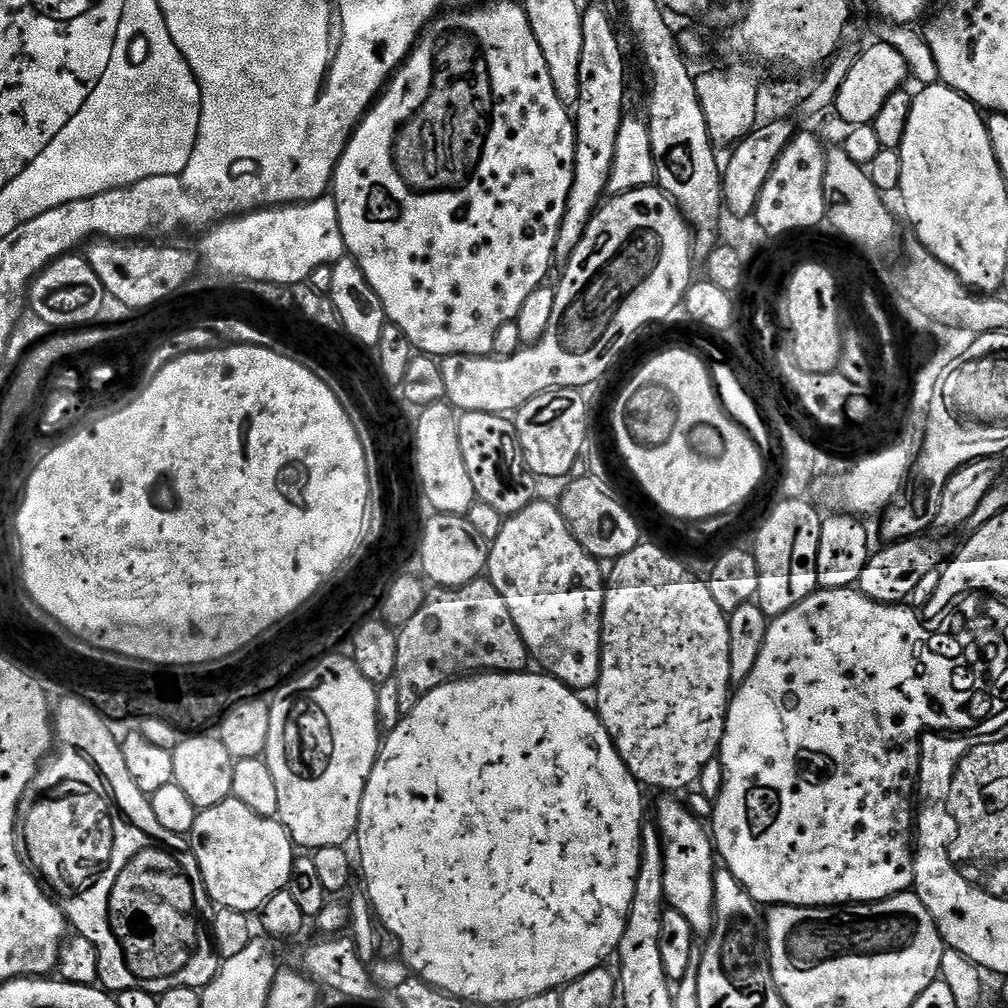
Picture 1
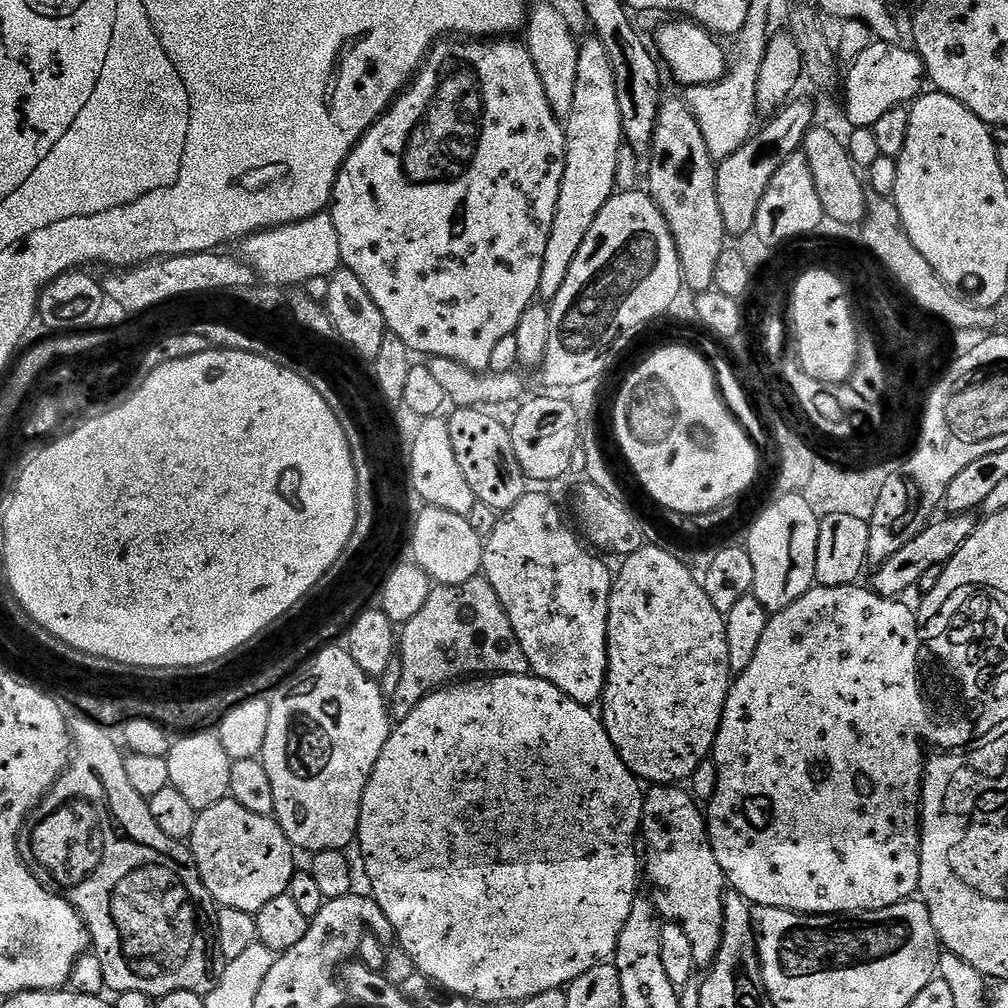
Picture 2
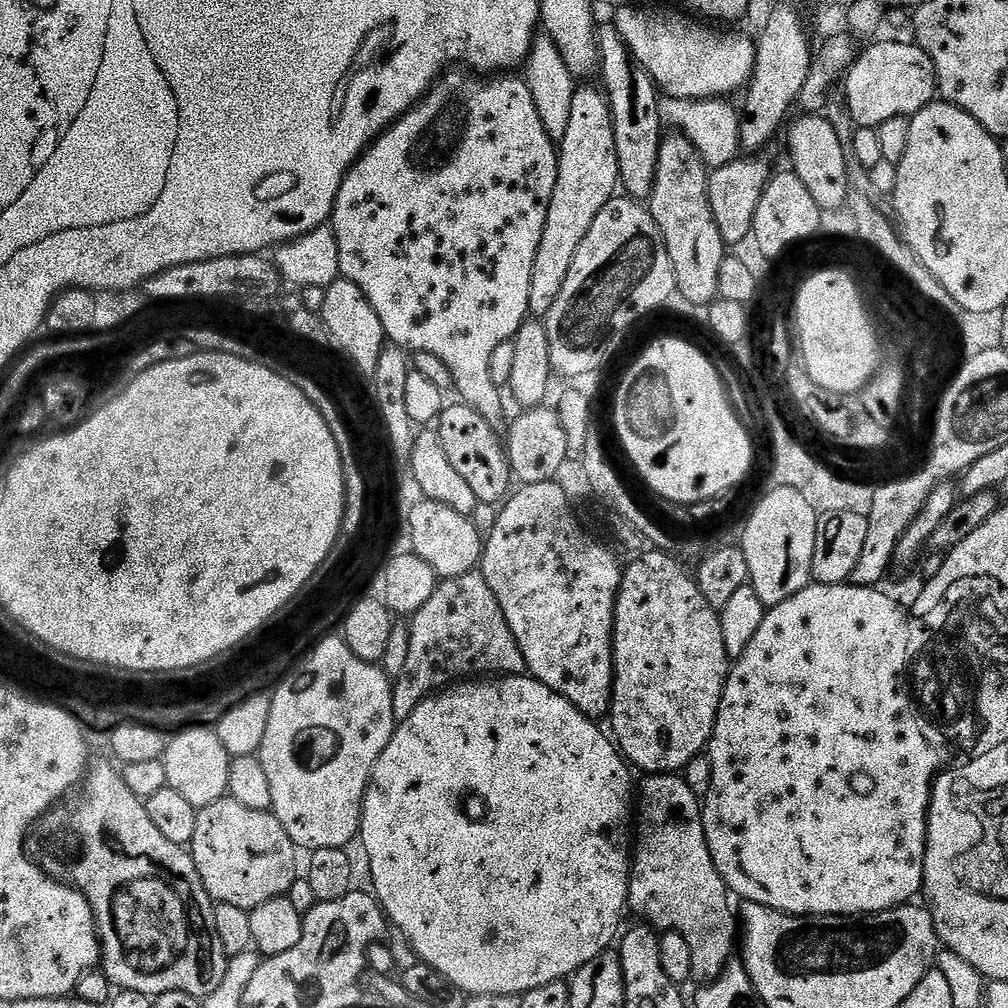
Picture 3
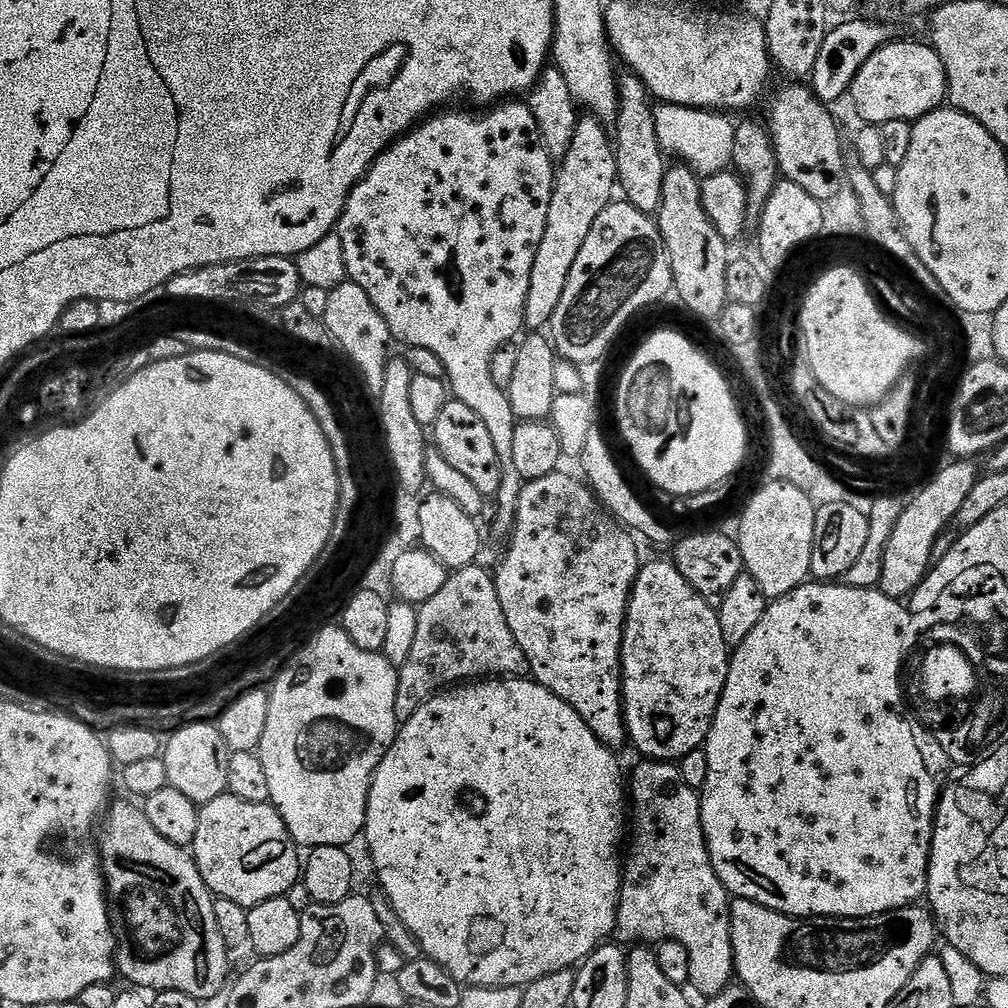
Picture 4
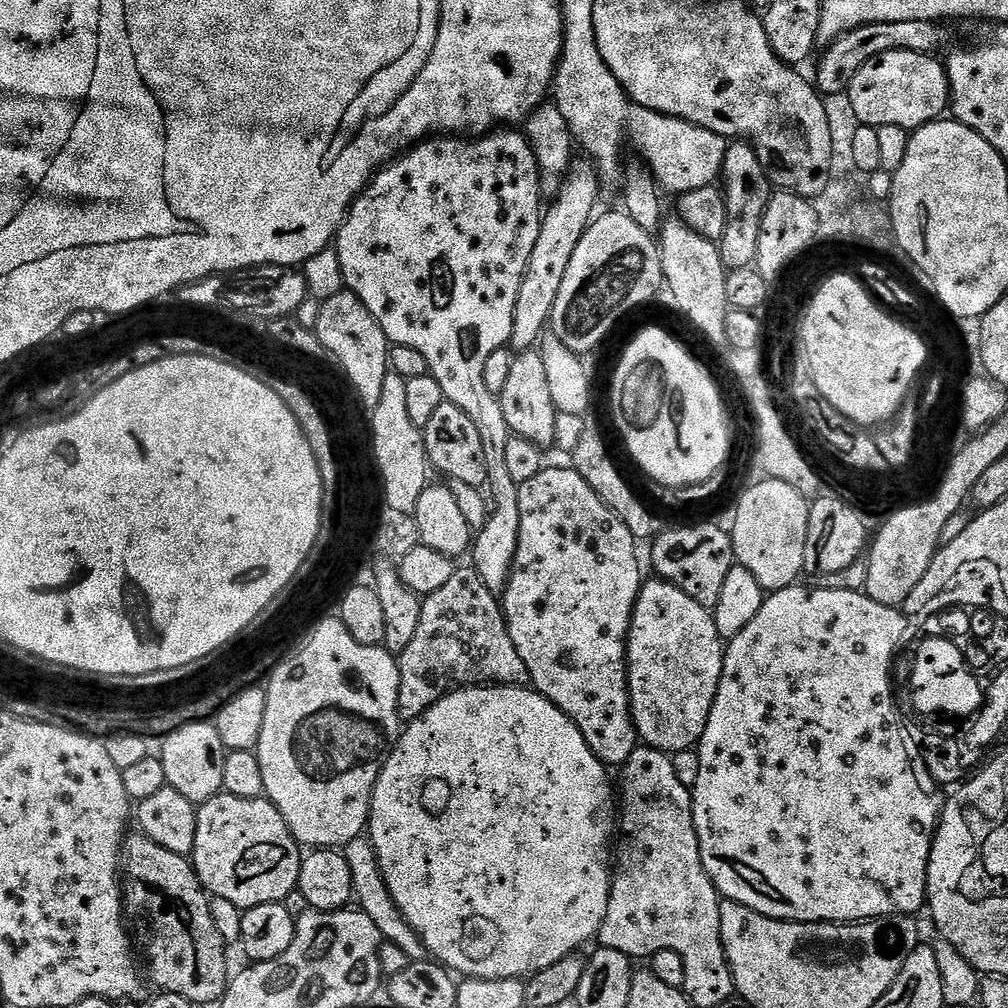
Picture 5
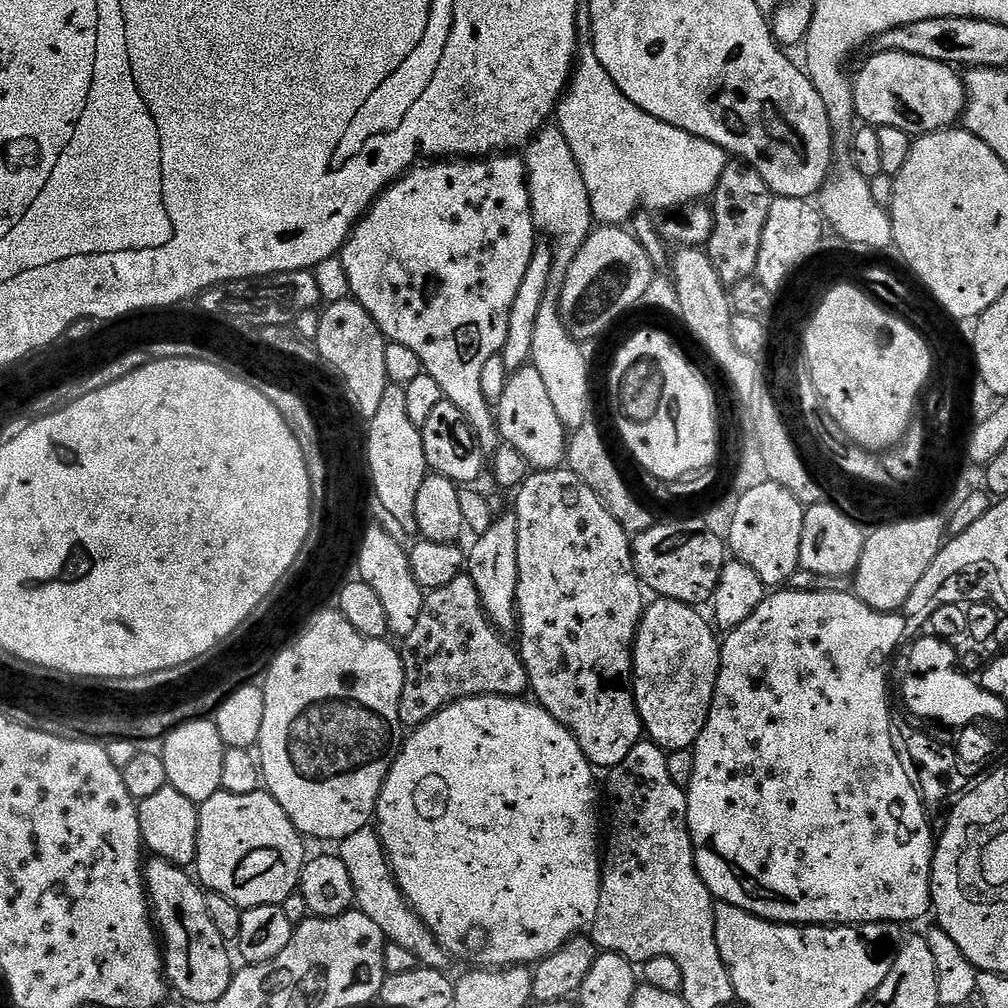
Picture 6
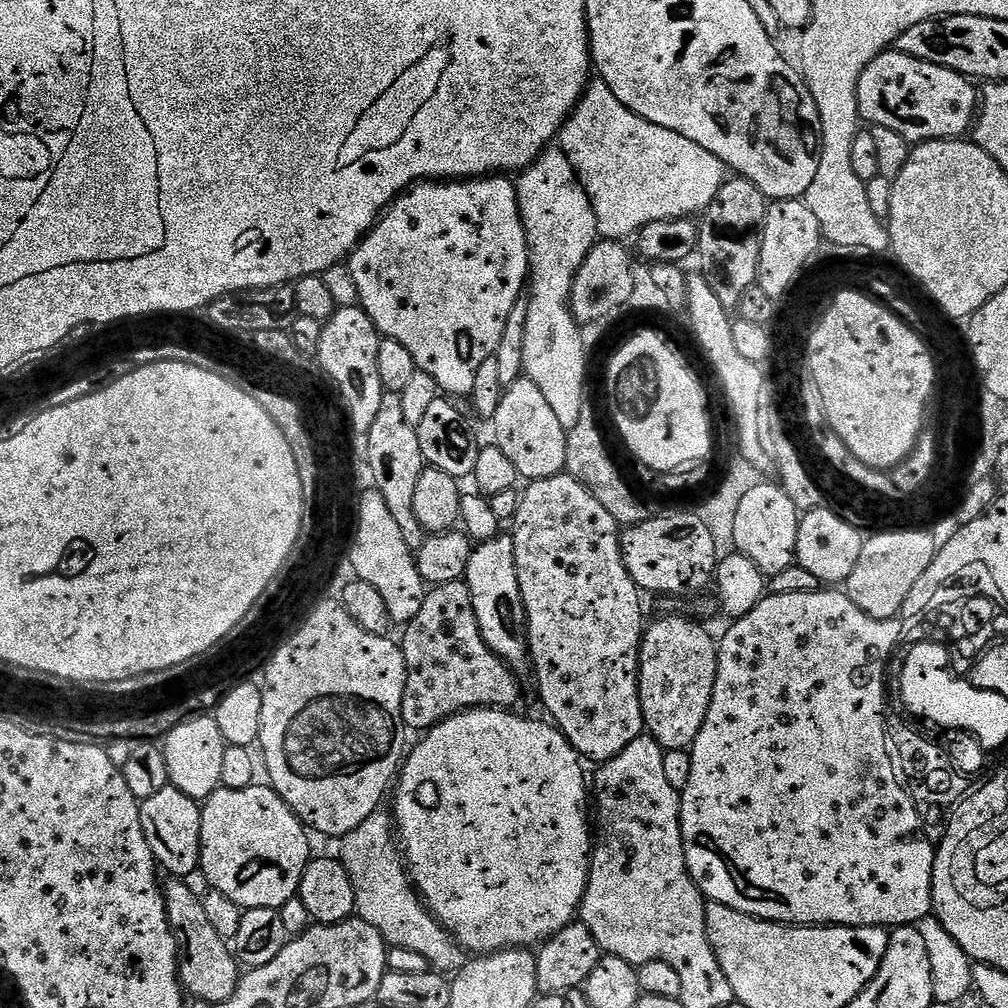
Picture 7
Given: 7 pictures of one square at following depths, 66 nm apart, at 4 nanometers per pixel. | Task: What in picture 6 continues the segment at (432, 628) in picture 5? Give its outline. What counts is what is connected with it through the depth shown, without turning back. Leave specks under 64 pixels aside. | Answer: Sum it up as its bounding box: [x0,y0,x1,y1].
[400,574,529,730]

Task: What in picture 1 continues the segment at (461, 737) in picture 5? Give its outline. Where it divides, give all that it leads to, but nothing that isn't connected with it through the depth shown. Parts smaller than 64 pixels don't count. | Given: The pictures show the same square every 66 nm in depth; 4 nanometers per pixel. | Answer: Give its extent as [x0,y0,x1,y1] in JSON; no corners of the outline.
[354,670,646,1006]

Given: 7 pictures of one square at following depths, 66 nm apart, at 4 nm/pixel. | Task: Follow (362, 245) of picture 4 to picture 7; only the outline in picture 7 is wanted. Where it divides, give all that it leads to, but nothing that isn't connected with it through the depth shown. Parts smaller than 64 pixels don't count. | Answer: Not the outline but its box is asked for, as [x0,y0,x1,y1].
[346,174,530,665]

